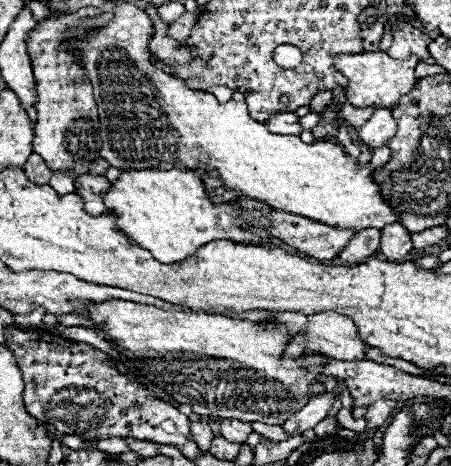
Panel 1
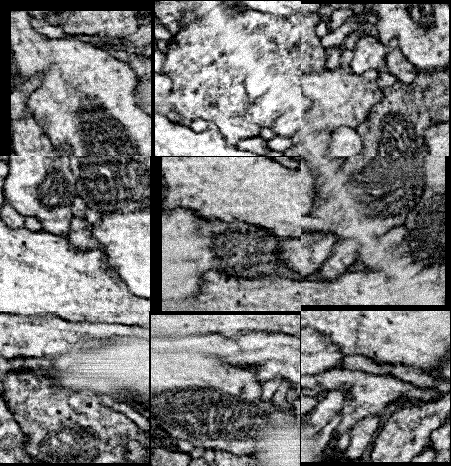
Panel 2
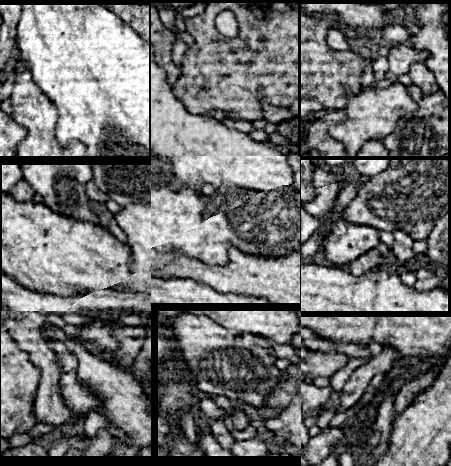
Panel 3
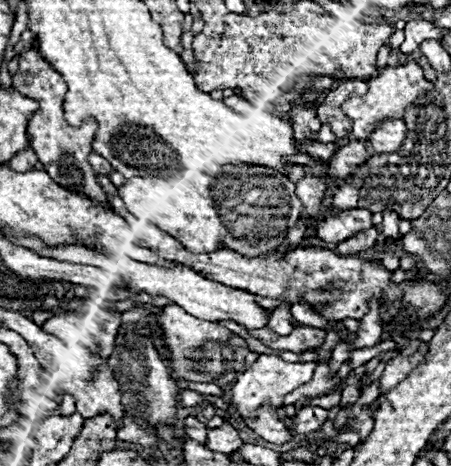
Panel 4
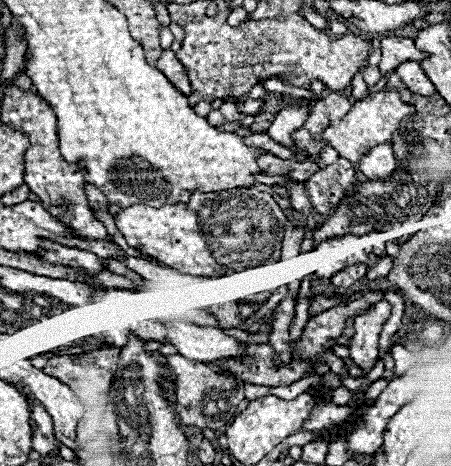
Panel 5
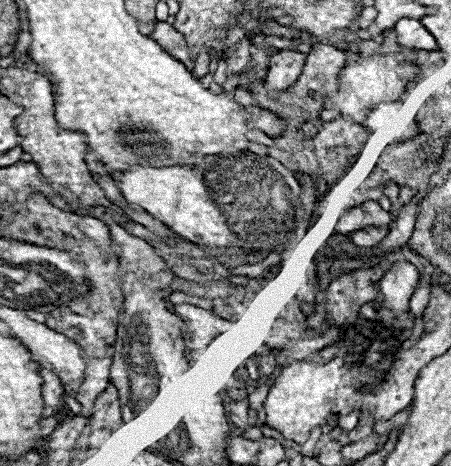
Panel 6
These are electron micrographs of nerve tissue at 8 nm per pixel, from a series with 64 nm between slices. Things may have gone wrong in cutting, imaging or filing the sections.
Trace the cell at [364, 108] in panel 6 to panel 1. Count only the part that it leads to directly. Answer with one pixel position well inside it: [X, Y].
[373, 77]

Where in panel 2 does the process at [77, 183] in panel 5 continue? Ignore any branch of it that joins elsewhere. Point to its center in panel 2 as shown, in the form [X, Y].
[37, 187]

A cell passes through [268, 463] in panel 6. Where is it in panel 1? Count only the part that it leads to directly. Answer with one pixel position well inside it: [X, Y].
[222, 450]

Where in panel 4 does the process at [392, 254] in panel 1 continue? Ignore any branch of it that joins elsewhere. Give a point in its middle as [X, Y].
[391, 219]

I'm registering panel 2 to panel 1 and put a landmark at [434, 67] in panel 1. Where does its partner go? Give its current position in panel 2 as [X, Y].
[393, 77]

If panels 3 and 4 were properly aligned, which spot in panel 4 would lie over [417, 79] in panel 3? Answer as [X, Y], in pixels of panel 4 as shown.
[433, 54]

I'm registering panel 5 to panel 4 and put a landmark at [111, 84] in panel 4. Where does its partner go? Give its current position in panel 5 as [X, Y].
[98, 109]

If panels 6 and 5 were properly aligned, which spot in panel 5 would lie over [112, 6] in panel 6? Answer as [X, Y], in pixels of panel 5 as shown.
[117, 33]

